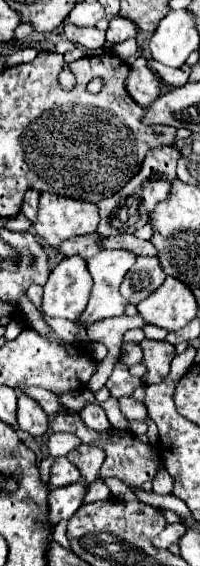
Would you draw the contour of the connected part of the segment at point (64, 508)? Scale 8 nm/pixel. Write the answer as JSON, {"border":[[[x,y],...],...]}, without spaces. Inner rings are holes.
{"border":[[[87,482],[55,488],[49,494],[49,522],[55,526],[61,520],[69,520],[83,506],[87,488],[89,488]]]}

